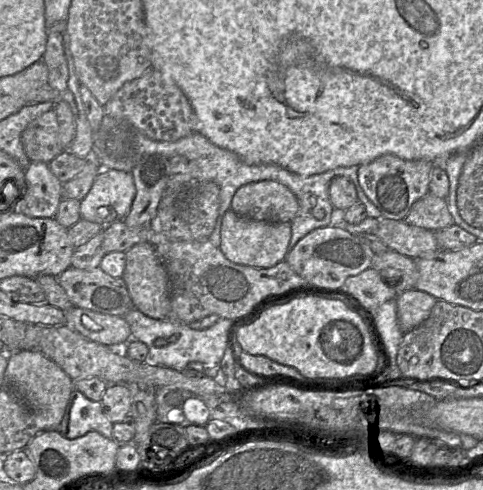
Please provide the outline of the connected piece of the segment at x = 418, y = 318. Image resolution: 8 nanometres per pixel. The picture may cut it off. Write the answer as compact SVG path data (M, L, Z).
M415 288L398 294L395 299L397 320L403 333L407 333L423 323L437 302L432 295Z

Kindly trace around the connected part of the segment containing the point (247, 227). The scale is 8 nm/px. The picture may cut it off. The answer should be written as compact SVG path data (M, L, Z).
M230 208L223 216L219 249L231 262L255 268L270 268L285 260L291 239L291 223L255 221L237 215Z

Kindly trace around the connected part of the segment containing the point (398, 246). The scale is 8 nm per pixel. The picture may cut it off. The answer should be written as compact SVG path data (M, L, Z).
M380 218L376 236L389 249L412 259L434 255L440 250L433 231L413 226L405 220Z

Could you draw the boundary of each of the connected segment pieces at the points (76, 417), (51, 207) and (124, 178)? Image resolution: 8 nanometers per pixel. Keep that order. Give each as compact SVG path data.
M74 389L70 398L68 439L76 439L90 431L97 431L107 438L113 437L113 423L103 412L101 402L89 399L81 391Z
M31 161L25 169L25 190L14 212L34 218L51 218L55 216L62 199L62 183L50 170L49 163Z
M101 169L87 195L80 201L81 218L106 227L129 213L136 189L131 172Z

